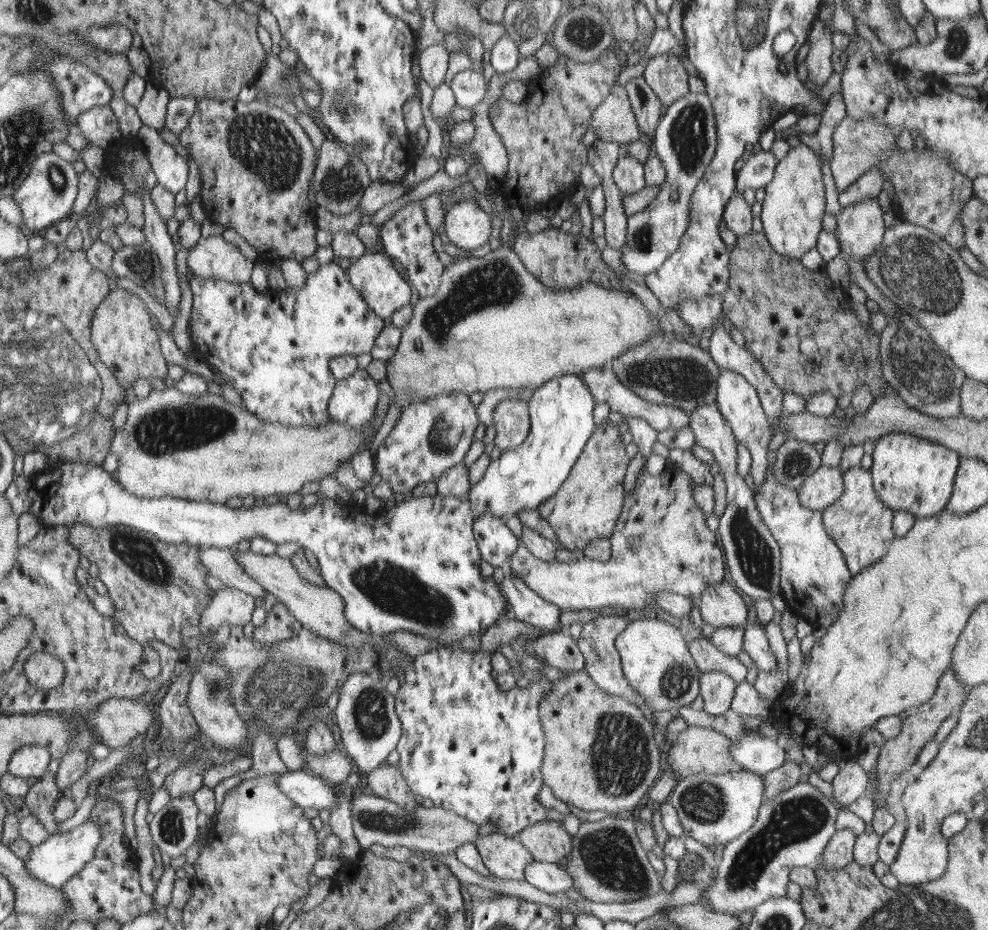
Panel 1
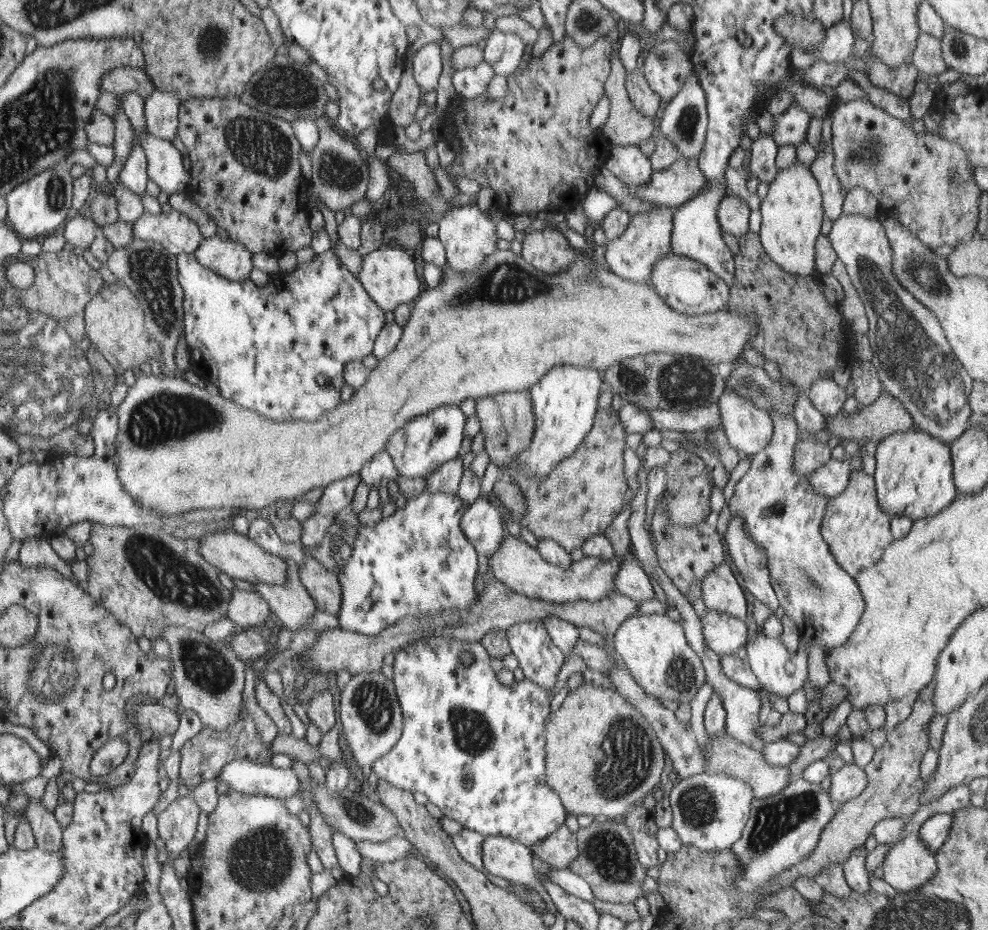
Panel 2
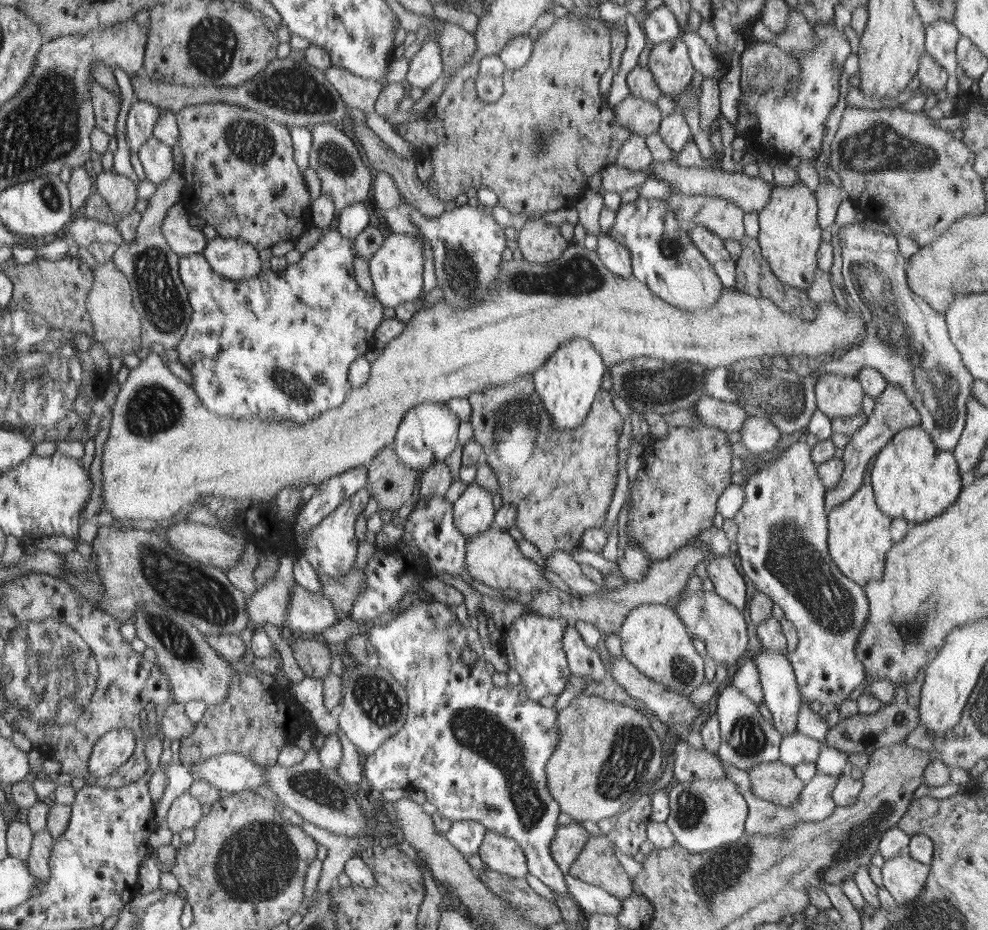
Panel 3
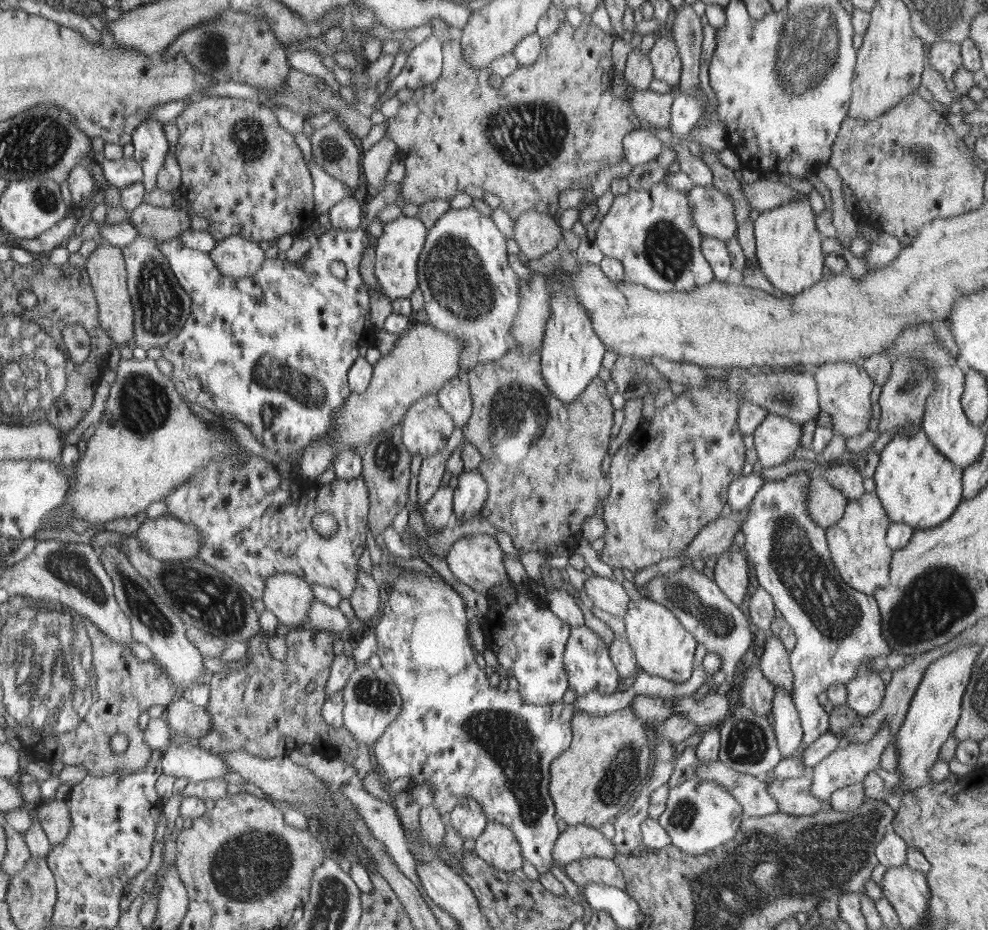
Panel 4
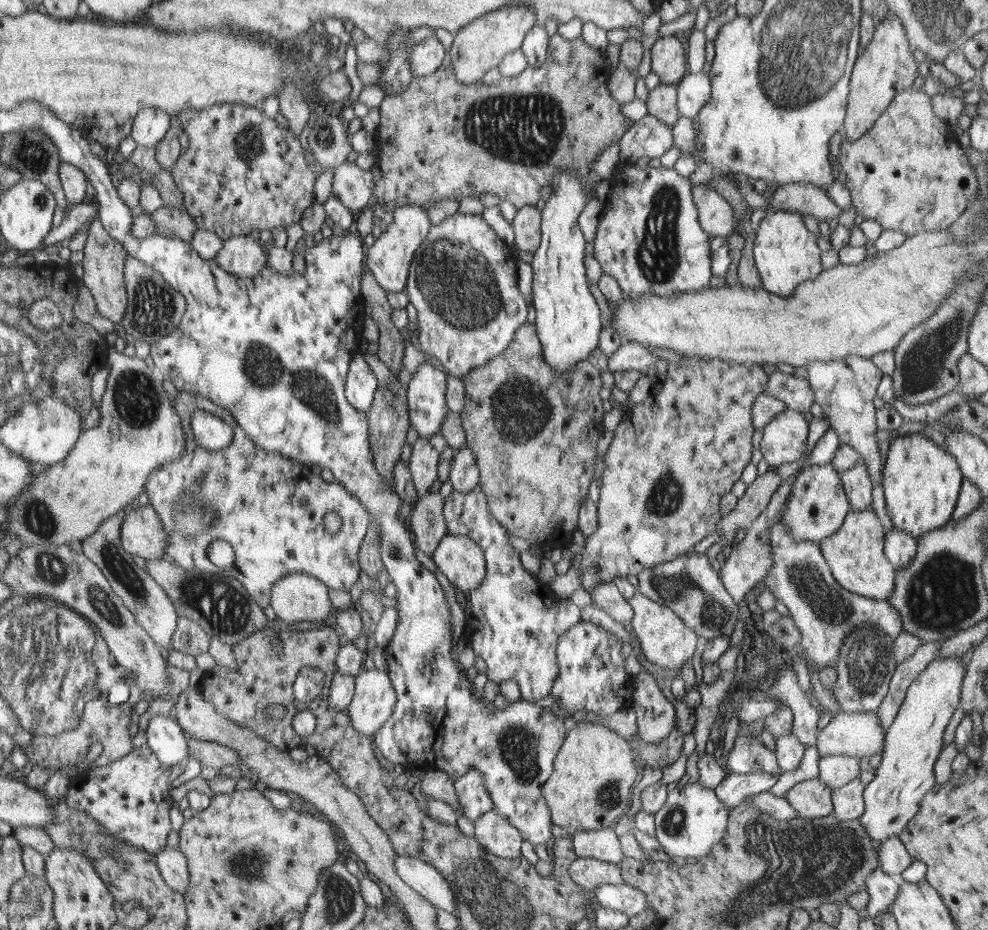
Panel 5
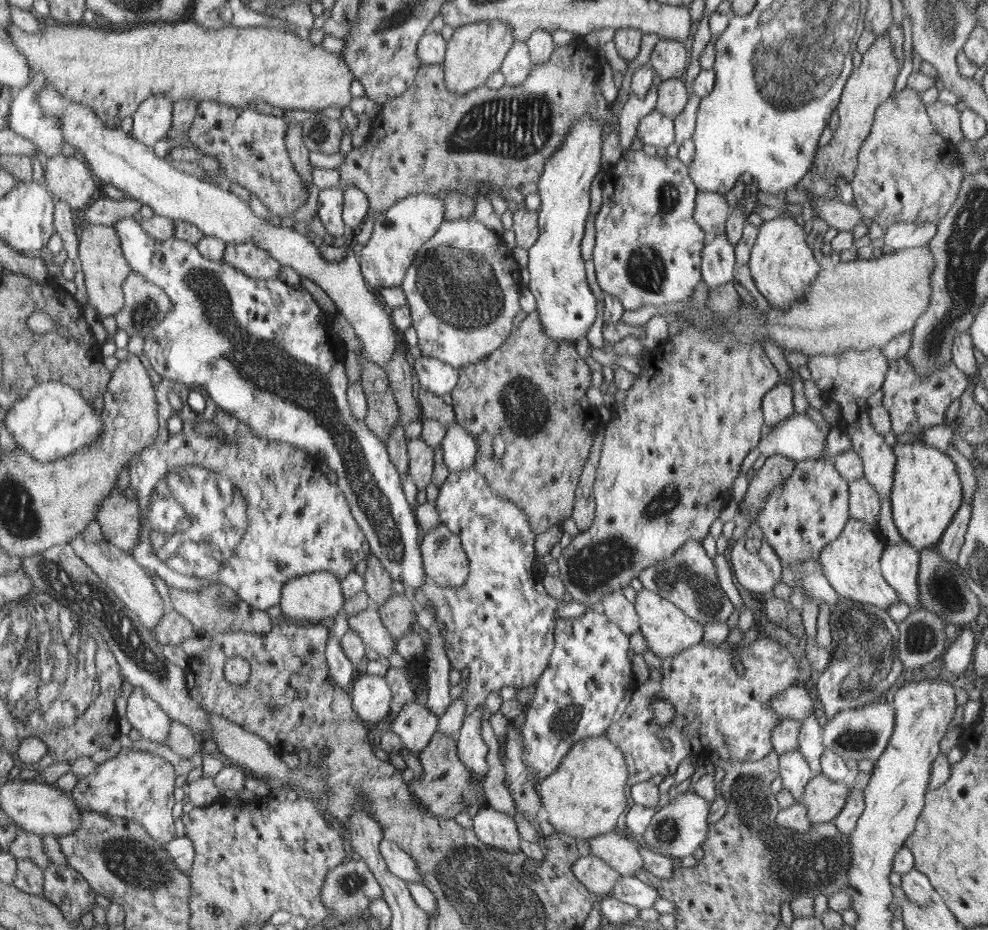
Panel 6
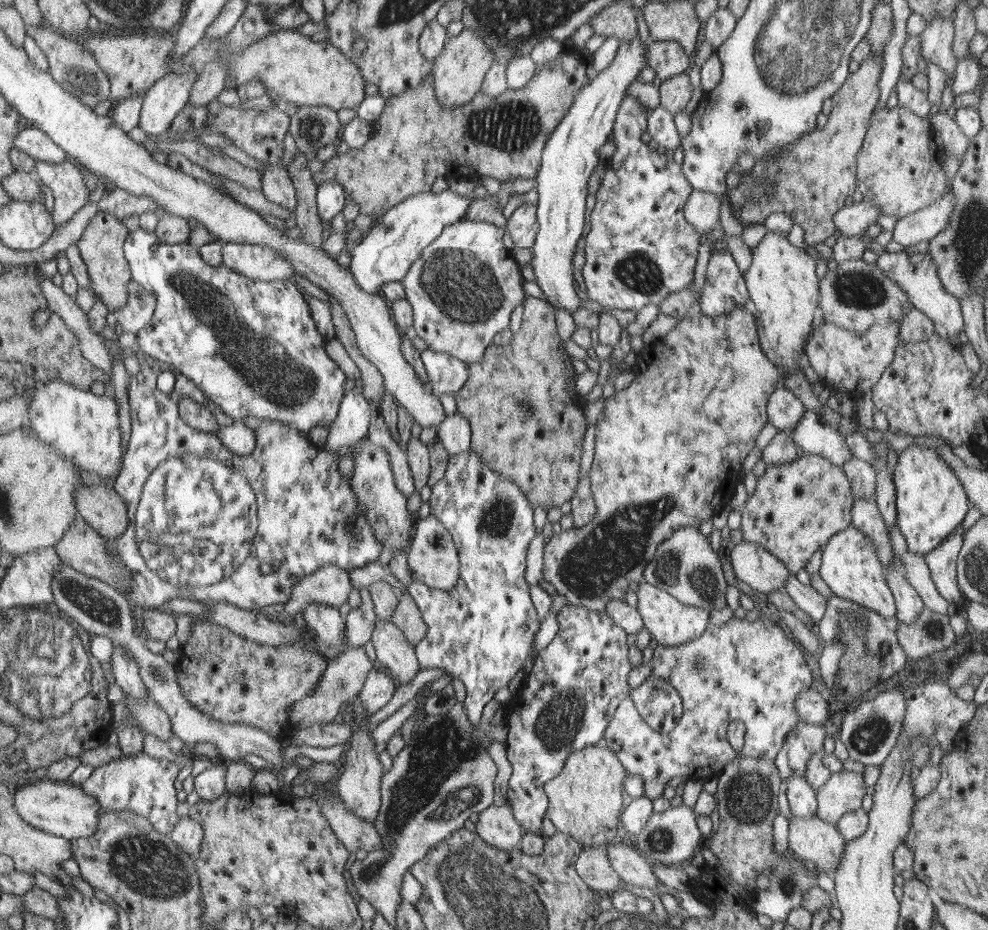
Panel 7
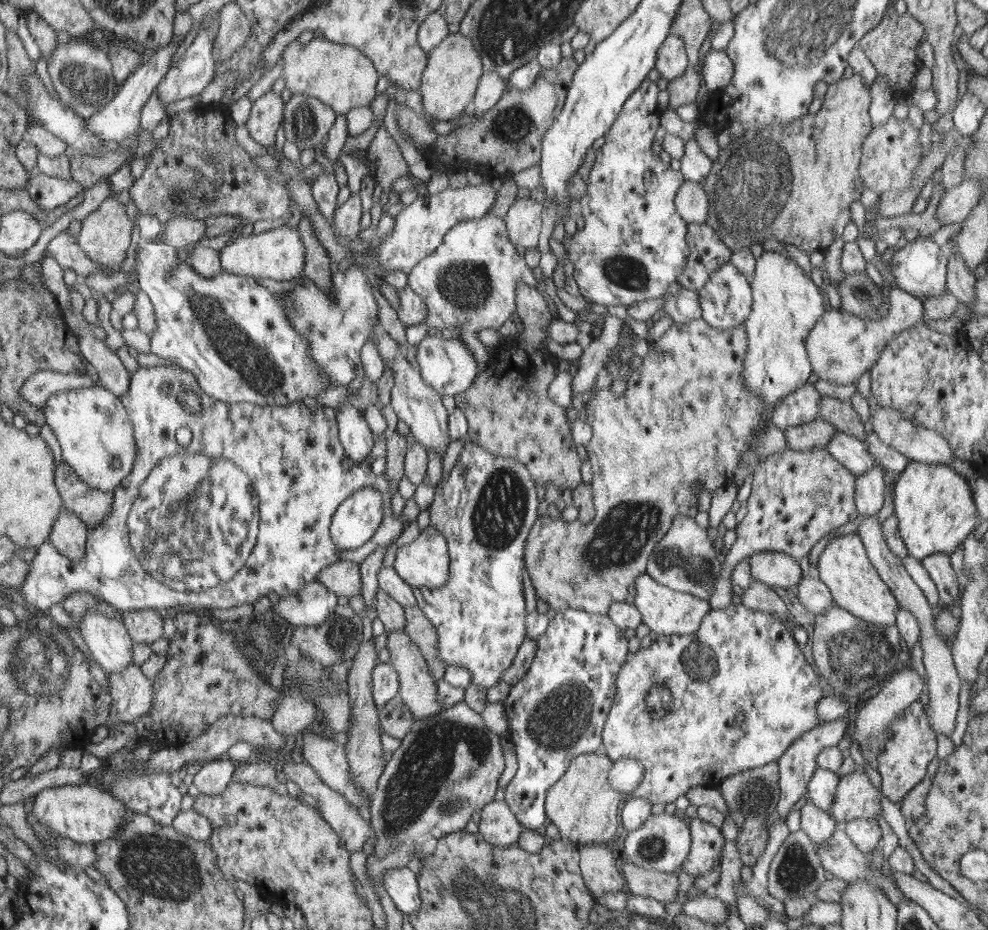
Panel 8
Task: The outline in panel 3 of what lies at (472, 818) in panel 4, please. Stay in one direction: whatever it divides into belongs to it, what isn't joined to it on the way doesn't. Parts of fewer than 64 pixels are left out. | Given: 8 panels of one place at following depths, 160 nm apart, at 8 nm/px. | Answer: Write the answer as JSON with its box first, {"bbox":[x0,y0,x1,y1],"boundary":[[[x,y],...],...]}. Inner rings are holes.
{"bbox":[444,820,486,858],"boundary":[[[475,820],[451,821],[444,837],[452,843],[465,858],[478,852],[486,829]]]}

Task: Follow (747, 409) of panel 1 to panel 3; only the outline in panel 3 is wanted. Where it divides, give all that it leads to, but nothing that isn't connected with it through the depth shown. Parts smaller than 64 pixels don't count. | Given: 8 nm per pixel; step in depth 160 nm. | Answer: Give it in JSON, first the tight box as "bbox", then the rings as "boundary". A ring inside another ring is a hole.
{"bbox":[739,415,780,455],"boundary":[[[749,415],[739,430],[739,441],[749,451],[749,455],[759,455],[771,451],[777,444],[780,434],[766,417]]]}

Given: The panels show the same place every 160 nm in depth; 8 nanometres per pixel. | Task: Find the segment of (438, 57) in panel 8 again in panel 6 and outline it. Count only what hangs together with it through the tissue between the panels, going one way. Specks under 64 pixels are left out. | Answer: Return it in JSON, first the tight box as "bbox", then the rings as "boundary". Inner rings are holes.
{"bbox":[441,21,513,94],"boundary":[[[481,21],[456,27],[448,41],[441,65],[444,69],[444,85],[455,94],[465,94],[483,85],[500,64],[513,46],[511,27],[503,21]]]}

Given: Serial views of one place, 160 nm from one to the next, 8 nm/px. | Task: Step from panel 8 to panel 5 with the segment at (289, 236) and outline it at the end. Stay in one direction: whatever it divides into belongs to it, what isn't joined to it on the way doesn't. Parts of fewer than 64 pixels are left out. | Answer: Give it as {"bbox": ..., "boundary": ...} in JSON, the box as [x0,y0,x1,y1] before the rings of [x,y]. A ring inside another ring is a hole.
{"bbox":[214,235,265,277],"boundary":[[[232,235],[227,240],[222,241],[222,247],[215,253],[214,261],[217,266],[223,270],[229,271],[239,277],[249,277],[260,272],[265,264],[265,256],[263,250],[259,248],[259,244],[249,235]]]}

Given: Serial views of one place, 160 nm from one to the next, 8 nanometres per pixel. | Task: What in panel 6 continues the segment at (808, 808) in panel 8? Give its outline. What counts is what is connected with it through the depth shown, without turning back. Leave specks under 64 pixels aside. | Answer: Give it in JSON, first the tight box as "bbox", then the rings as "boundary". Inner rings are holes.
{"bbox":[778,749,813,804],"boundary":[[[798,749],[778,756],[779,775],[782,778],[782,786],[785,787],[800,804],[802,790],[807,781],[813,776],[806,760]]]}

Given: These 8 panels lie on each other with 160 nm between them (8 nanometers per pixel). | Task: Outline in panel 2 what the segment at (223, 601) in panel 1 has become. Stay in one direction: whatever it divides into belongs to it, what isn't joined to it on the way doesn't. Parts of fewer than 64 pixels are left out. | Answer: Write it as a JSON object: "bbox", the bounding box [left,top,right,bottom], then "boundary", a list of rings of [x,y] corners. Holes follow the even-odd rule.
{"bbox":[226,588,269,630],"boundary":[[[233,588],[226,617],[234,622],[237,630],[255,629],[259,624],[268,625],[269,611],[268,602],[256,592]]]}

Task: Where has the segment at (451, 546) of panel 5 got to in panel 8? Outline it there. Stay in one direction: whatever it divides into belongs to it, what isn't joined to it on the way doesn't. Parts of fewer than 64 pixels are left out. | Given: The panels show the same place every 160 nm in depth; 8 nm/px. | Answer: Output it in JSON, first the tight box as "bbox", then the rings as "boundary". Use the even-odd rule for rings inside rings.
{"bbox":[392,526,449,587],"boundary":[[[427,526],[417,538],[395,553],[392,569],[410,587],[443,586],[449,577],[448,543],[435,528]]]}

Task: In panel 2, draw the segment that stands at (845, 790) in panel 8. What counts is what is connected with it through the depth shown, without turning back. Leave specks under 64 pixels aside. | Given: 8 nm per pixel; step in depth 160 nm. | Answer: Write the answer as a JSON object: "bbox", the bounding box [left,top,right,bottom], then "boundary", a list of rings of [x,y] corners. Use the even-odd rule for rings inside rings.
{"bbox":[699,731,793,799],"boundary":[[[725,731],[712,737],[708,736],[708,743],[702,749],[699,749],[704,756],[706,772],[724,773],[729,777],[735,777],[749,783],[754,792],[754,798],[760,799],[776,795],[788,785],[790,780],[793,780],[789,774],[788,767],[767,764],[759,751],[739,742]]]}

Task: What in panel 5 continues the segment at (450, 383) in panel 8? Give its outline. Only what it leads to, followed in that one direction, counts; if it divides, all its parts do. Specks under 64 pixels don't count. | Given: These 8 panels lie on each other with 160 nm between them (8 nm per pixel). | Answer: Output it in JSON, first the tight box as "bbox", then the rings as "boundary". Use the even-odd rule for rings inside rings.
{"bbox":[406,361,448,442],"boundary":[[[425,361],[414,374],[406,377],[406,384],[409,425],[419,439],[429,442],[448,413],[444,400],[447,375]]]}

